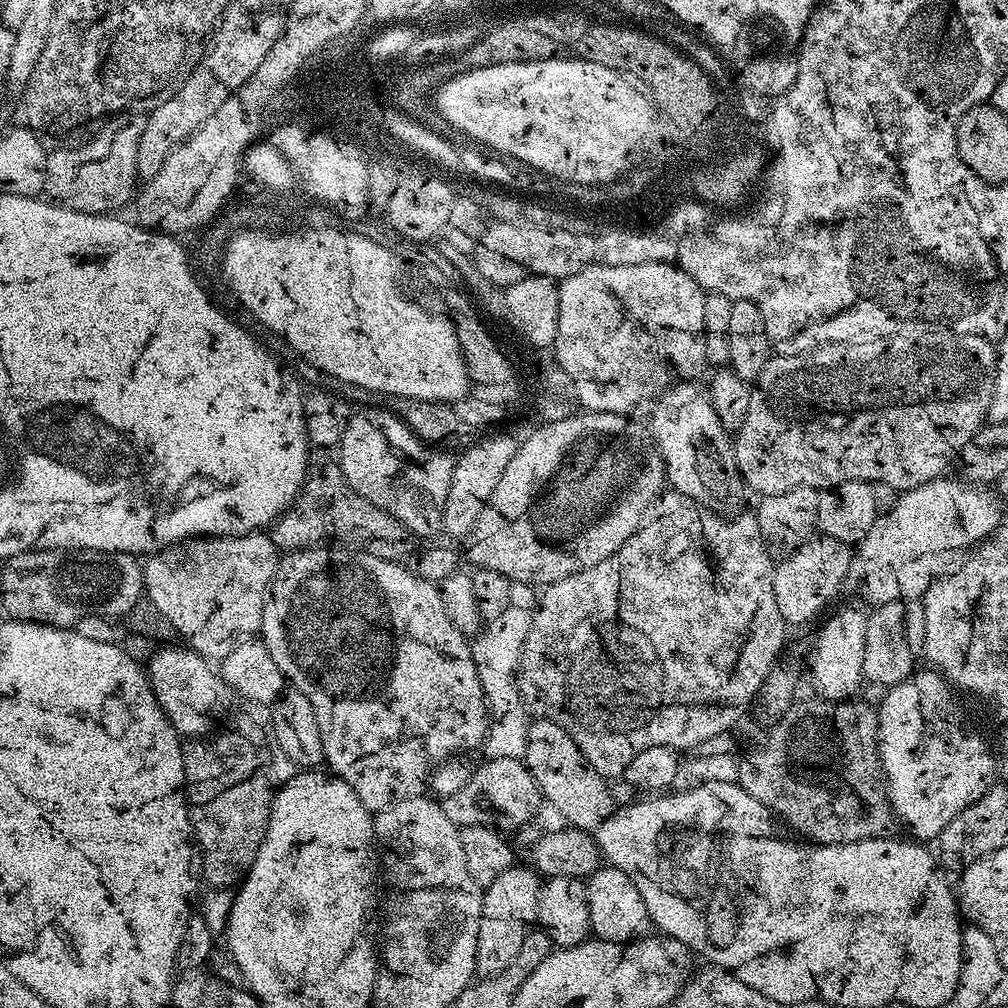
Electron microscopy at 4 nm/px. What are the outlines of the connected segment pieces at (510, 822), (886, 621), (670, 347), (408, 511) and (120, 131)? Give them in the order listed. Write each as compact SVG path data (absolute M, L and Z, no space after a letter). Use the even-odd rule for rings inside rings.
M496 758L485 759L485 764L476 764L472 777L454 794L443 797L442 807L446 818L454 822L457 828L470 826L491 826L497 830L513 830L523 823L537 819L536 811L542 805L538 782L530 774L523 759Z
M899 600L879 605L869 615L866 654L864 655L864 678L870 685L900 684L917 671L916 664L925 655L926 618L923 603L911 600Z
M592 264L583 268L578 274L559 281L560 285L560 314L558 316L558 334L554 345L556 352L555 363L573 379L574 387L578 390L579 407L590 412L605 412L618 414L629 418L635 417L635 412L647 413L656 401L674 384L681 382L696 382L701 378L704 368L709 367L706 352L706 336L704 323L706 322L706 295L700 284L675 264L643 264L642 266L602 266Z
M379 408L353 411L348 419L346 434L342 434L338 445L338 463L346 482L362 498L374 502L382 510L386 510L398 522L402 522L412 531L413 537L432 536L441 531L444 522L444 507L446 498L450 494L452 481L453 457L448 457L444 450L437 450L423 440L419 440L397 416Z
M132 118L129 124L116 128L112 133L104 132L89 144L64 146L61 152L48 154L48 187L51 199L62 208L102 216L116 214L123 204L131 205L138 192L138 146L144 133L145 121Z

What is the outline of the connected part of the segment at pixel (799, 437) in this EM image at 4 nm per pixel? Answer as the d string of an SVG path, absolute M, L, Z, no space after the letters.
M982 336L971 337L972 352L964 348L927 348L924 344L908 344L905 348L883 348L880 342L863 344L821 344L815 350L809 350L803 356L776 356L768 361L764 373L755 381L750 410L746 422L742 422L739 432L734 436L736 465L744 477L745 485L761 497L780 495L795 488L815 488L827 490L840 484L867 480L883 482L897 490L917 488L931 480L941 479L948 467L957 463L962 449L981 435L988 420L988 411L992 405L992 395L996 385L997 345Z

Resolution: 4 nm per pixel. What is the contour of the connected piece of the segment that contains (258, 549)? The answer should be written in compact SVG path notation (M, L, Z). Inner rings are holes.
M267 531L245 532L243 536L198 536L172 544L161 552L151 553L143 561L146 599L170 622L173 633L181 636L183 643L205 658L222 658L230 654L244 640L259 633L264 603L276 577L278 550L272 545Z

